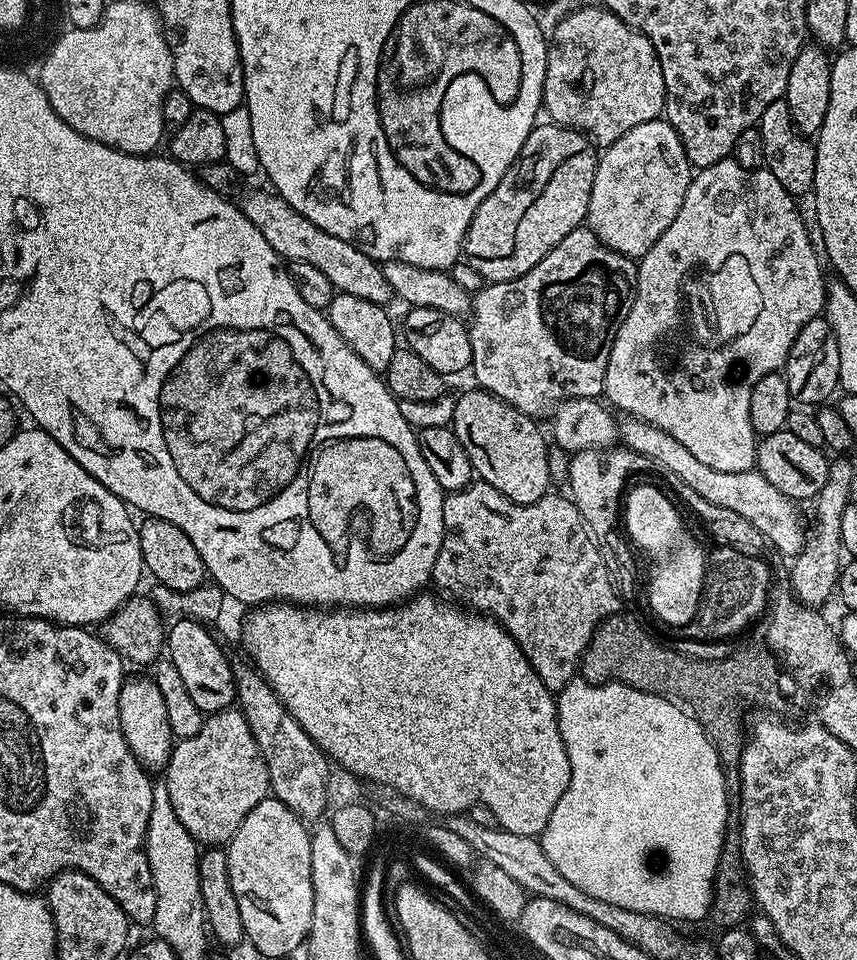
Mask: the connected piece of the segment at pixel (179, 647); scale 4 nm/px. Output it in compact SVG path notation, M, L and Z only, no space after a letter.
M177 619L173 628L169 627L166 632L166 656L178 666L178 675L182 678L182 683L186 686L186 694L206 714L213 712L223 712L226 708L233 707L236 700L236 682L232 673L233 661L228 658L227 654L220 649L220 644L207 632L205 625L199 620Z

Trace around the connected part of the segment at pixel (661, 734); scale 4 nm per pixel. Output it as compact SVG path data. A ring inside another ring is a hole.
M583 678L570 681L556 696L556 717L564 749L570 758L570 786L566 794L558 798L558 806L554 806L550 822L546 822L543 832L538 837L546 858L550 858L550 862L558 866L558 874L563 874L569 882L574 882L578 890L584 890L594 898L605 900L610 906L618 906L622 910L634 910L647 916L658 916L669 922L704 920L711 910L716 867L728 830L728 793L721 787L716 758L699 728L696 728L696 724L688 720L687 716L676 711L676 708L652 699L647 692L615 682L592 685Z

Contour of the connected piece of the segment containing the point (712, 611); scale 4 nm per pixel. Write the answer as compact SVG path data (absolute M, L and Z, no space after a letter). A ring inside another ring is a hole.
M716 546L713 547L713 549L713 552L709 551L706 556L706 567L704 569L704 589L700 595L700 605L696 611L696 617L692 619L691 624L687 625L686 628L686 636L687 639L690 640L700 640L701 638L707 638L712 642L720 642L725 638L728 638L724 636L736 636L740 631L743 630L743 628L750 627L760 615L765 615L766 609L769 607L769 592L773 588L774 579L772 579L772 572L770 569L768 569L768 564L766 561L764 561L764 558L761 558L760 556L751 556L750 554L739 552L738 550L734 550L733 548L727 546Z

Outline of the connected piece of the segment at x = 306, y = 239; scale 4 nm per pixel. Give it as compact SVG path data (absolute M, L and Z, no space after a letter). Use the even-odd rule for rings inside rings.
M275 191L248 192L238 200L241 210L254 222L254 226L274 246L276 253L285 262L297 264L306 262L315 266L330 278L337 292L354 294L354 298L366 298L366 302L374 302L381 306L388 306L393 303L394 297L390 288L390 282L386 282L386 274L383 267L377 261L371 260L362 250L358 250L348 240L334 238L334 234L326 234L310 218L298 214L294 206L290 206L283 198L276 195Z

